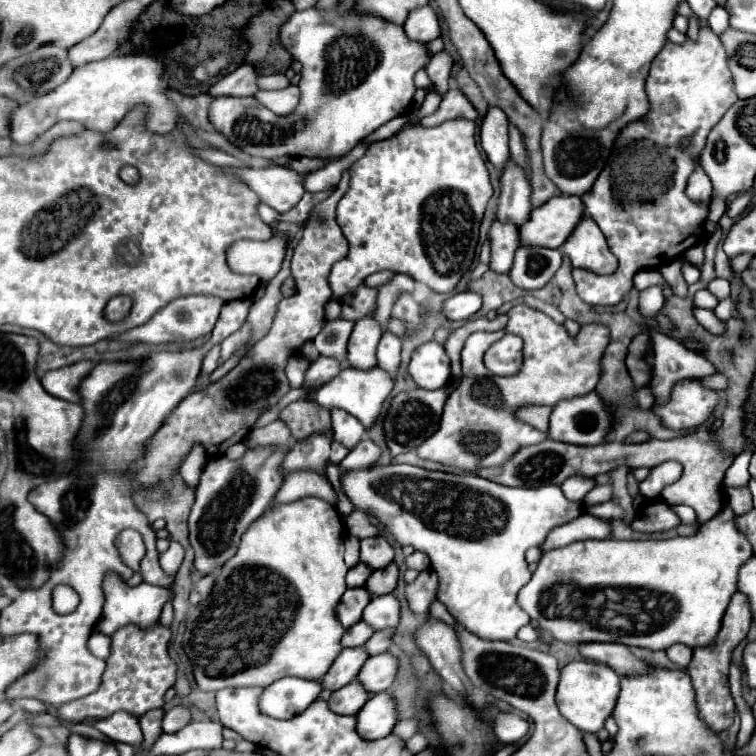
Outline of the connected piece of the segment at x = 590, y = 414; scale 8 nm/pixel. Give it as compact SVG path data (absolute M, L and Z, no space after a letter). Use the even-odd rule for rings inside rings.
M590 392L576 400L562 400L554 406L550 416L548 436L556 442L574 446L596 446L602 442L610 428L610 414L604 402Z

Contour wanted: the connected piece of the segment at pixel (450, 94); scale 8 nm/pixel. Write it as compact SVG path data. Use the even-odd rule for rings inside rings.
M450 88L442 96L440 108L434 114L422 118L420 124L430 128L430 126L438 126L446 120L454 120L454 118L466 118L466 120L476 120L478 118L478 112L474 110L474 106L466 100L466 96L458 88Z

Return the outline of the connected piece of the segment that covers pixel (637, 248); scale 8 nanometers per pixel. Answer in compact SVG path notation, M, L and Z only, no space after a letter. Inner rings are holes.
M700 28L698 38L696 40L686 38L684 44L674 44L668 40L662 46L660 54L656 54L656 58L652 60L650 74L646 80L646 94L650 100L648 114L642 120L634 120L622 128L622 132L614 140L612 160L600 172L599 176L610 176L610 182L606 178L598 178L594 182L594 186L586 194L582 194L586 212L596 220L596 224L600 226L600 230L604 232L604 236L608 240L610 252L618 258L616 272L608 274L608 276L598 276L598 274L594 274L590 270L582 270L582 268L576 268L572 272L578 296L586 304L592 304L592 306L618 304L630 292L632 278L638 270L644 270L644 268L656 270L656 268L662 268L664 264L668 264L668 260L680 258L688 248L692 248L700 240L700 236L704 232L708 204L692 202L686 196L686 184L694 170L694 160L692 160L689 142L699 129L705 128L705 135L708 135L716 122L720 120L720 116L724 116L724 112L738 100L738 96L734 92L732 74L726 64L724 46L720 44L720 38L712 32L712 28ZM664 190L668 190L668 196L658 198L658 194L662 194Z

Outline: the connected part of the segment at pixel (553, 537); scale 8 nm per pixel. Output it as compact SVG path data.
M582 512L576 520L562 524L560 528L554 528L548 534L548 538L544 540L542 550L548 552L552 548L562 548L566 544L572 544L578 540L588 540L588 538L602 540L602 538L608 538L608 534L610 534L610 526L606 520L600 520L588 512Z

